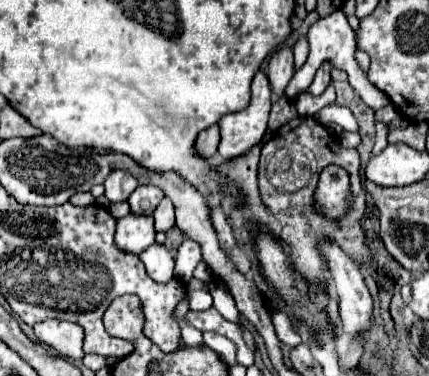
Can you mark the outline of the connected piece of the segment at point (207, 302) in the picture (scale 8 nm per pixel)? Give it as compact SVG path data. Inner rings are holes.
M193 278L191 286L190 308L192 310L208 310L212 306L212 296L210 296L208 290L204 290L204 282Z

